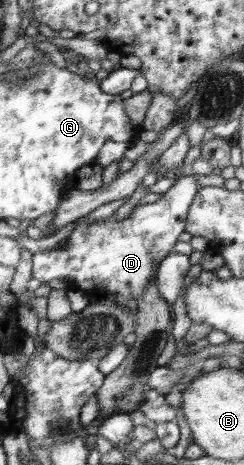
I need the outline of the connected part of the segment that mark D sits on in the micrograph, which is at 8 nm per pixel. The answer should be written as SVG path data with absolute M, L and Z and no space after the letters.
M194 172L177 179L177 182L154 203L136 205L128 217L118 221L113 216L105 220L78 219L75 229L69 232L63 247L40 251L32 255L32 275L43 284L53 279L66 279L72 287L86 292L99 291L115 298L139 299L159 264L171 254L179 235L186 231L186 218L197 196L198 183Z

